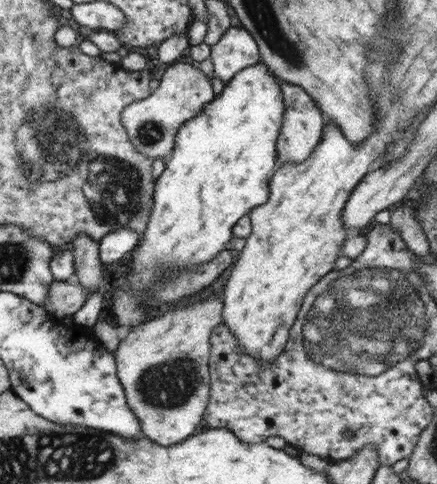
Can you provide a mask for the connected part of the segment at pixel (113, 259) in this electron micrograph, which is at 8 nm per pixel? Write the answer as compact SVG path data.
M120 227L119 230L109 231L105 237L99 240L98 258L102 269L104 265L114 266L138 245L136 234L128 227Z

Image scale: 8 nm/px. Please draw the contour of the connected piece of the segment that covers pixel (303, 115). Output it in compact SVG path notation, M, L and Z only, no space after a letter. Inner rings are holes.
M279 81L285 116L278 137L278 159L281 165L297 165L305 161L321 140L325 117L314 100L297 102L297 88L289 90L291 83Z

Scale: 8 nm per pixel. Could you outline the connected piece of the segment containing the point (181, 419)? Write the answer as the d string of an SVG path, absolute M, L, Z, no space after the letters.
M217 298L196 300L187 307L174 307L163 316L129 330L112 352L115 358L119 358L119 378L123 378L123 386L127 386L127 402L131 402L130 409L135 410L143 436L161 446L186 441L185 438L191 437L201 422L210 394L210 338L222 316L221 302Z

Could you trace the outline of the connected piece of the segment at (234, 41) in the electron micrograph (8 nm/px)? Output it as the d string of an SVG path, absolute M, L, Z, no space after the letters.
M240 26L229 27L213 46L210 46L210 59L213 77L223 84L234 78L247 64L259 60L255 38Z

